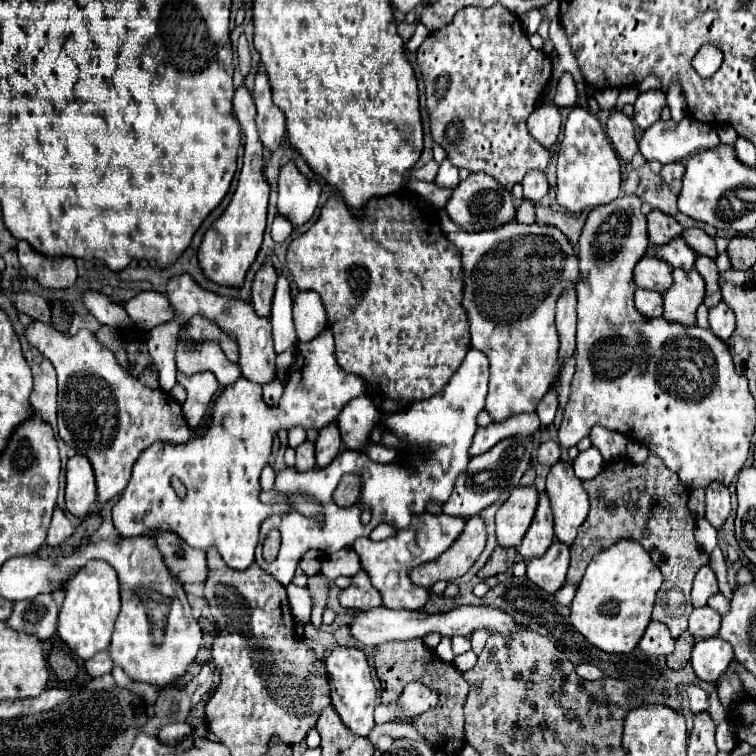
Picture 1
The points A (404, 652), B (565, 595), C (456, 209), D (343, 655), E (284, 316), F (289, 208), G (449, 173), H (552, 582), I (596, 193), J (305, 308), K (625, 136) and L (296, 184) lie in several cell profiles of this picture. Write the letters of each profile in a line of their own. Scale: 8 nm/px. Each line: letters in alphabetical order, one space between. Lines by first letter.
A
B
C
D
E
F L
G
H
I
J
K

